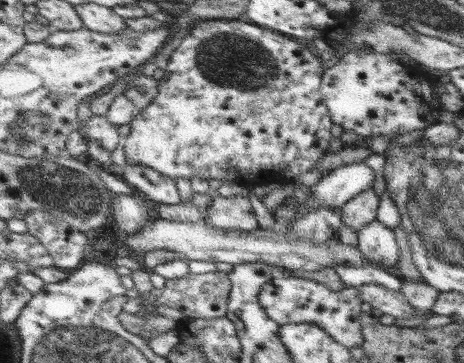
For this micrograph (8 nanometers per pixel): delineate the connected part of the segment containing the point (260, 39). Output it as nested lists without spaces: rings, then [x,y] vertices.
[[[209,19],[209,21],[196,21],[197,27],[193,29],[181,45],[176,47],[173,54],[170,55],[169,65],[166,75],[162,79],[161,85],[173,91],[160,91],[159,96],[151,103],[147,109],[140,111],[135,119],[130,123],[131,133],[124,139],[124,149],[126,150],[128,164],[143,164],[154,168],[156,171],[171,177],[171,179],[188,179],[192,181],[195,177],[203,177],[207,180],[222,180],[235,182],[239,185],[262,185],[266,186],[271,183],[284,183],[293,181],[299,175],[311,172],[319,164],[323,164],[323,159],[328,152],[336,146],[333,141],[334,119],[331,117],[330,107],[325,103],[325,96],[322,93],[321,83],[323,83],[323,61],[319,55],[299,41],[283,35],[283,32],[273,31],[265,27],[259,27],[247,19],[235,21],[221,21],[221,19]]]

